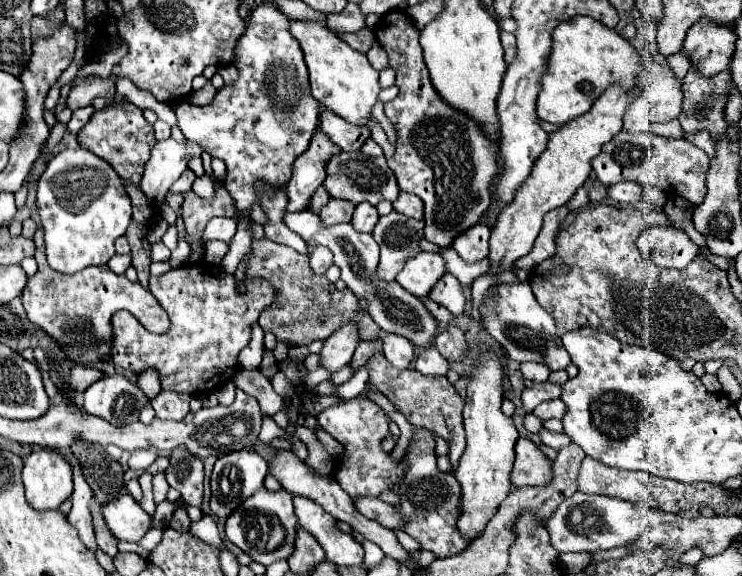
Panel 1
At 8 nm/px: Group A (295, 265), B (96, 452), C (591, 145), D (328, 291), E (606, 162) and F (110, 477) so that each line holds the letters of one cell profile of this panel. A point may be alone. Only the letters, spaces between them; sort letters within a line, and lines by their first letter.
A D
B F
C
E

